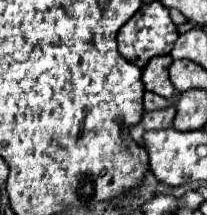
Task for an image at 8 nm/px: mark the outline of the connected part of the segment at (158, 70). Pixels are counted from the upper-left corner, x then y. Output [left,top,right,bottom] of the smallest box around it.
[142,55,176,101]

